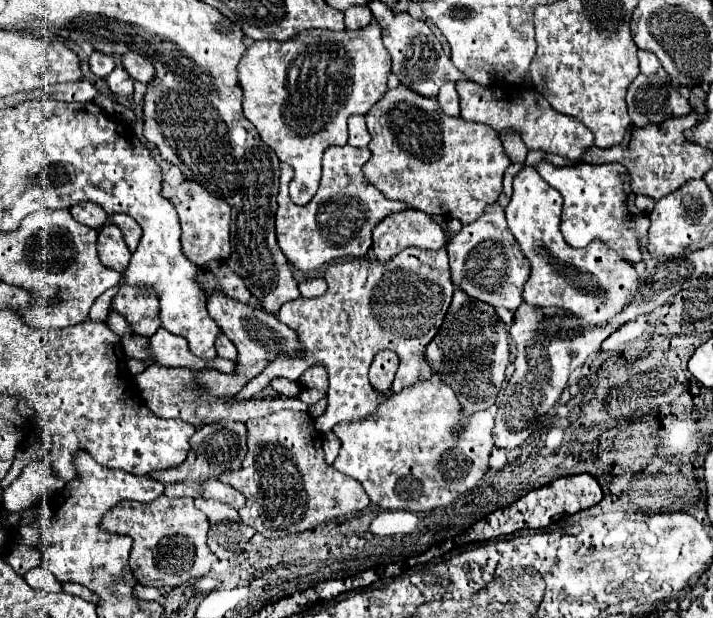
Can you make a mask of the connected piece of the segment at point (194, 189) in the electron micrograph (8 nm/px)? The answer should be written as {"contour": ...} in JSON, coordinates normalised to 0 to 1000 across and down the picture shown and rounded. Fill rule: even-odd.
{"contour":[[[257,294],[254,301],[229,298],[226,314],[248,337],[254,356],[254,398],[265,421],[276,430],[288,430],[296,421],[316,421],[324,408],[321,395],[321,359],[324,359],[324,337],[310,320],[296,317],[288,304],[271,294]]]}

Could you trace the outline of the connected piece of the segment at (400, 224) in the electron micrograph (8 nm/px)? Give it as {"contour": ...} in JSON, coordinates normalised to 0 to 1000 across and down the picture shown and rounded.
{"contour":[[[574,337],[571,343],[554,343],[537,353],[523,369],[523,411],[532,424],[543,424],[565,401],[585,398],[613,405],[624,398],[624,379],[619,362],[604,346]]]}

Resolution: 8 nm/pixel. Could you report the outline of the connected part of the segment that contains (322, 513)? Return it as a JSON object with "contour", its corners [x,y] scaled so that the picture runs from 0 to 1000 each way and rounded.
{"contour":[[[394,663],[372,676],[349,680],[344,689],[346,689],[349,731],[332,764],[318,764],[316,773],[307,777],[313,783],[327,786],[346,806],[346,816],[335,825],[335,835],[346,851],[355,851],[372,871],[397,871],[405,864],[428,861],[473,835],[509,825],[518,816],[518,806],[501,777],[475,767],[467,754],[456,751],[450,725],[453,715],[450,699],[442,696],[442,680],[431,667]]]}

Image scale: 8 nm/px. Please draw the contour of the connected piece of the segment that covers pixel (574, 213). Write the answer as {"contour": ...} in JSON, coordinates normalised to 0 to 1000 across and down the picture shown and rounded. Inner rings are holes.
{"contour":[[[759,259],[750,265],[753,278],[790,314],[790,353],[787,375],[795,395],[804,401],[818,401],[832,388],[843,388],[851,401],[863,405],[877,424],[902,424],[902,405],[907,405],[910,350],[891,333],[891,311],[885,307],[885,285],[868,262],[857,265],[806,265],[806,269],[773,269]]]}

